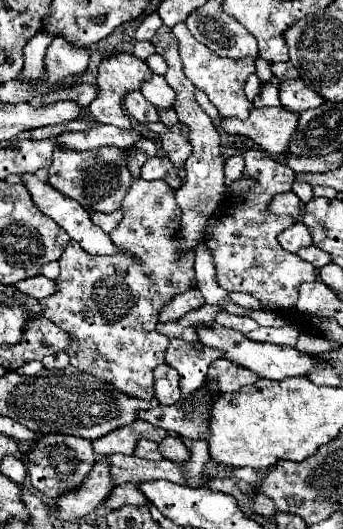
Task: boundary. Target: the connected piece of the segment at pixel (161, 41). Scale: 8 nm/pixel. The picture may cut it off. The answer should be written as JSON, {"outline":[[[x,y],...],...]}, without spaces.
{"outline":[[[162,25],[156,35],[152,37],[152,43],[156,47],[156,53],[162,55],[168,63],[168,71],[166,71],[166,81],[168,85],[176,91],[176,103],[174,103],[174,111],[180,119],[180,123],[190,127],[190,145],[192,145],[192,153],[186,159],[186,173],[188,179],[186,183],[176,191],[176,203],[182,209],[182,241],[180,241],[180,249],[194,249],[198,245],[198,241],[202,239],[202,231],[204,231],[204,223],[210,219],[212,211],[226,199],[224,191],[224,159],[220,155],[220,133],[214,125],[214,121],[200,109],[200,105],[194,99],[194,85],[186,79],[184,71],[182,71],[182,61],[178,55],[178,41],[172,35],[172,31]]]}

